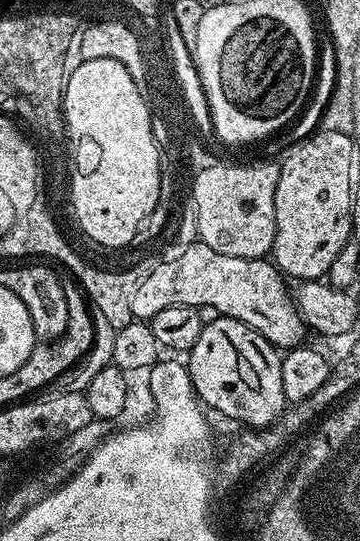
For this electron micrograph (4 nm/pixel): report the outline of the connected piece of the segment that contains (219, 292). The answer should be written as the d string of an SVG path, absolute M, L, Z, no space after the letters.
M201 242L191 244L178 253L176 260L160 259L153 274L142 283L134 295L134 319L150 321L165 306L184 304L190 308L213 306L223 316L245 322L257 330L270 344L280 350L302 345L305 325L295 304L289 284L270 259L250 260L217 254L213 246Z

